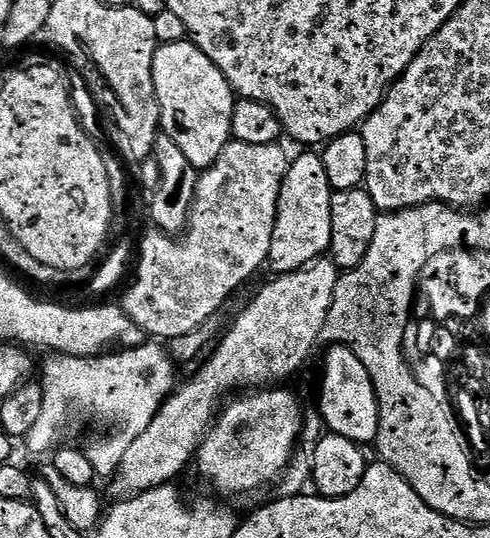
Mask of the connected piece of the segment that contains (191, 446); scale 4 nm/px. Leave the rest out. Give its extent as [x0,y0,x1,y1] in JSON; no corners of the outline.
[114,257,341,497]

